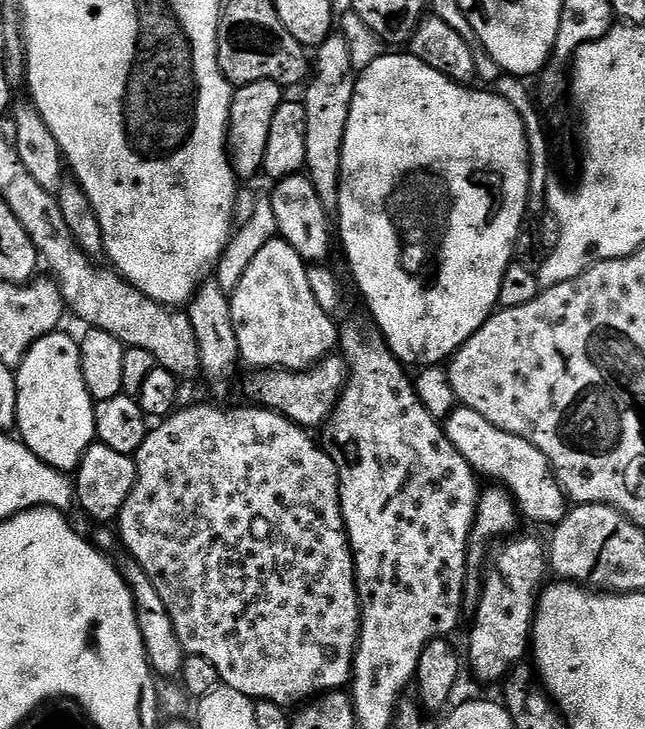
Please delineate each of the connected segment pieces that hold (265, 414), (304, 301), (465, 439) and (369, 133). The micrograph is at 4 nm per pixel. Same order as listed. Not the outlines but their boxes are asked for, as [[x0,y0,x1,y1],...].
[[118,404,360,706],[230,239,338,372],[442,406,570,526],[338,54,531,366]]

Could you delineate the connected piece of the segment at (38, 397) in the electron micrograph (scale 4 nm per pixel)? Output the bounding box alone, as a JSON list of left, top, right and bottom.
[15,330,96,474]

